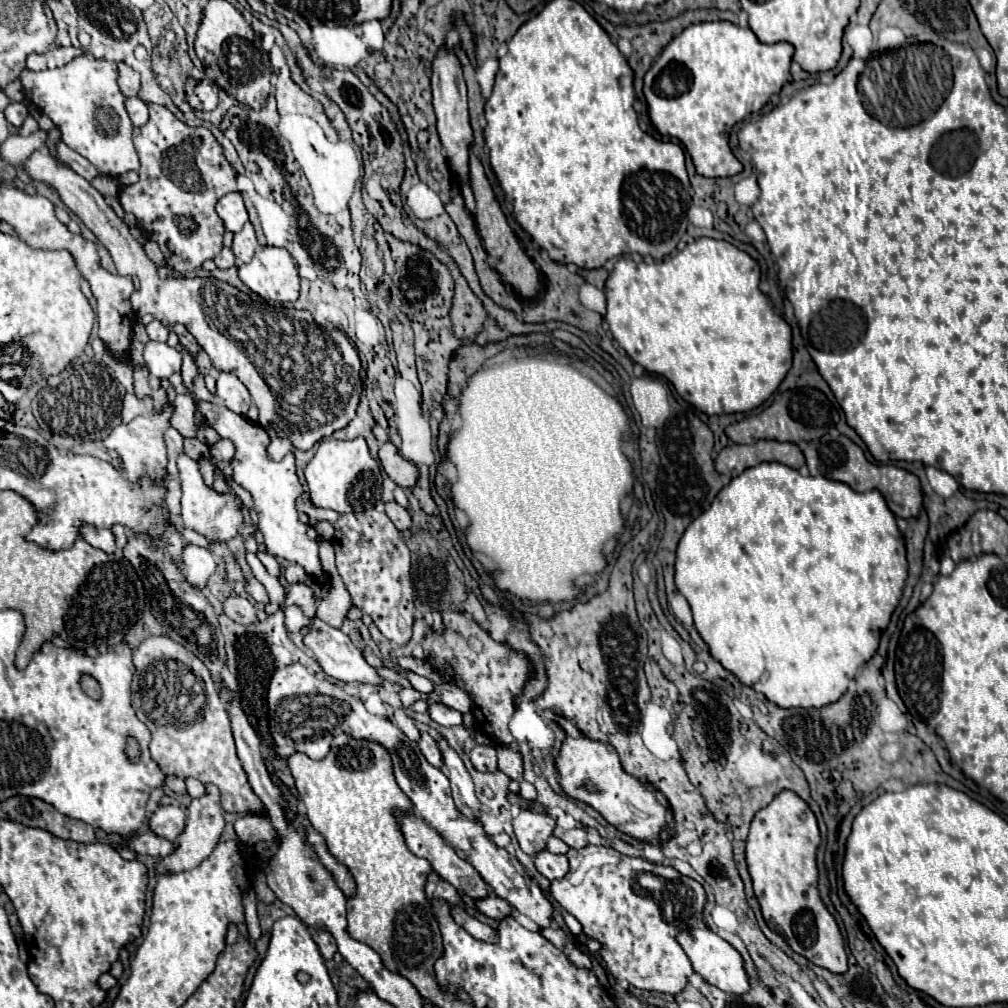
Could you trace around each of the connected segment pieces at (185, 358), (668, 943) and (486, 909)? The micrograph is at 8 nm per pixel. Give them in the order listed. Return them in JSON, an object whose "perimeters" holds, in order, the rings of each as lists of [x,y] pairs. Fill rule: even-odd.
{"perimeters":[[[[182,350],[182,370],[180,370],[180,374],[182,374],[182,384],[184,384],[186,388],[192,388],[194,378],[200,376],[198,366],[196,366],[196,358],[194,358],[194,354],[188,352],[188,350]]],[[[586,846],[580,850],[568,850],[566,856],[570,860],[570,866],[584,866],[584,878],[578,884],[574,884],[570,876],[564,876],[564,880],[554,880],[550,892],[554,894],[558,904],[582,924],[584,934],[604,946],[600,954],[608,964],[610,974],[616,980],[626,980],[642,990],[662,994],[682,992],[688,982],[688,976],[692,976],[694,970],[676,936],[682,930],[694,928],[702,920],[706,904],[704,888],[696,880],[682,876],[670,866],[652,864],[644,858],[630,858],[606,846]],[[642,872],[652,872],[654,876],[660,876],[664,880],[678,880],[684,884],[684,910],[678,914],[678,918],[664,918],[662,904],[658,904],[648,890],[642,890],[638,886],[636,878]]],[[[488,896],[488,900],[476,900],[476,908],[496,922],[512,914],[512,906],[506,900],[500,900],[498,896]]]]}

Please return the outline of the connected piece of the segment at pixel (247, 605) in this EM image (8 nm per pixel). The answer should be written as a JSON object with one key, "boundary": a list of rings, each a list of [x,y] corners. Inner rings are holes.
{"boundary":[[[230,596],[230,598],[224,602],[224,612],[226,612],[228,616],[232,616],[232,620],[236,620],[238,624],[258,622],[254,604],[252,604],[250,600],[246,600],[246,598],[240,598],[240,596]]]}

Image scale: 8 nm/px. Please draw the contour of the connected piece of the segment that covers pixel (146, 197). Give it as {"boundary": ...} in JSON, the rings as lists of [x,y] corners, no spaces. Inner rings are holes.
{"boundary":[[[150,104],[148,122],[134,128],[134,144],[140,156],[140,182],[122,188],[120,202],[126,212],[136,216],[150,240],[160,244],[174,270],[180,274],[192,272],[222,250],[226,228],[214,206],[224,194],[236,190],[236,172],[208,128],[186,126],[168,108],[158,104]],[[182,214],[192,216],[198,224],[192,236],[184,236],[176,226],[176,218]]]}

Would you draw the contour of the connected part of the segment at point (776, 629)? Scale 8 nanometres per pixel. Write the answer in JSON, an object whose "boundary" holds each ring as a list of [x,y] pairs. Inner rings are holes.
{"boundary":[[[762,462],[746,468],[740,476],[726,484],[714,498],[712,506],[686,528],[676,550],[676,586],[686,596],[694,614],[694,624],[708,644],[712,656],[742,684],[752,686],[756,692],[762,692],[768,700],[782,708],[822,708],[846,692],[850,676],[854,676],[858,666],[866,664],[866,660],[876,654],[880,634],[888,626],[890,616],[902,596],[906,576],[908,562],[904,538],[898,530],[896,516],[890,512],[884,496],[878,490],[854,492],[844,482],[824,476],[802,476],[798,470],[780,462]]]}

